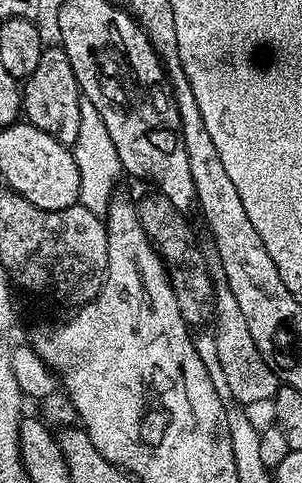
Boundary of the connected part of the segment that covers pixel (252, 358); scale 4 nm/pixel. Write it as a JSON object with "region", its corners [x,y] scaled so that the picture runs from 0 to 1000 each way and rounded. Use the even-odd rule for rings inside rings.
{"region":[[[666,499],[662,522],[682,542],[685,565],[699,571],[705,598],[709,654],[722,658],[709,698],[715,702],[722,741],[758,797],[765,826],[795,841],[828,832],[868,832],[911,826],[927,801],[924,787],[881,756],[877,745],[854,731],[854,720],[818,681],[815,658],[762,602],[762,588],[748,578],[748,563],[735,557],[735,538],[722,530],[719,509],[692,499]]]}

